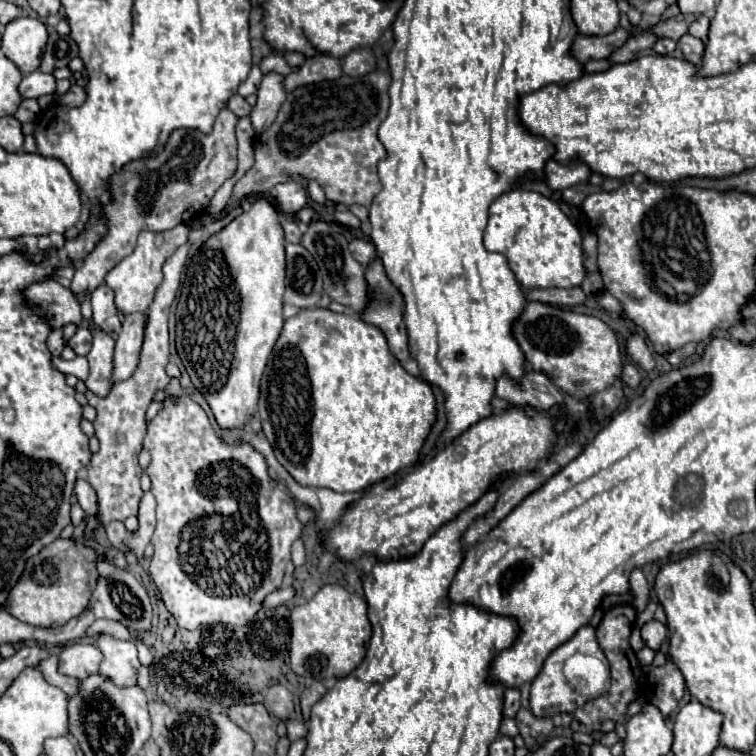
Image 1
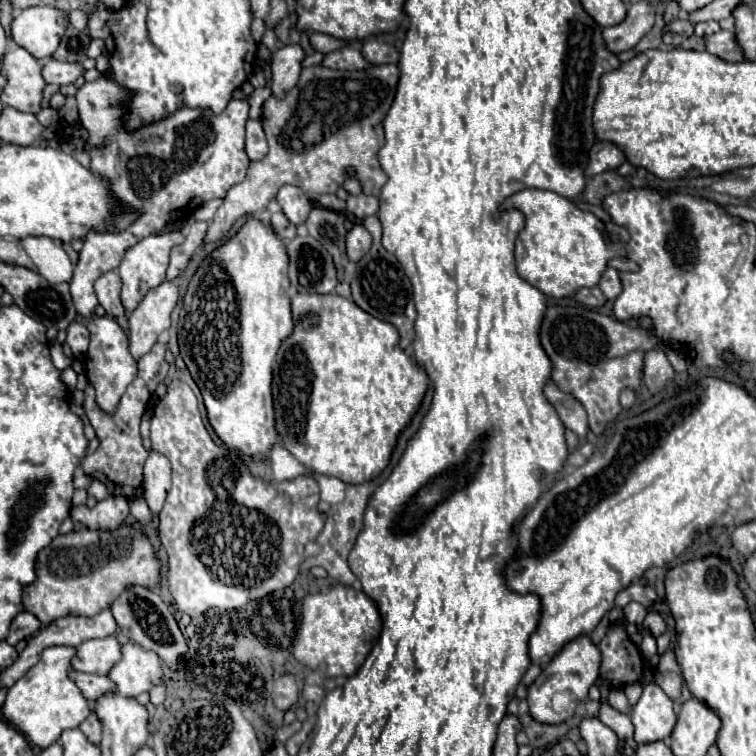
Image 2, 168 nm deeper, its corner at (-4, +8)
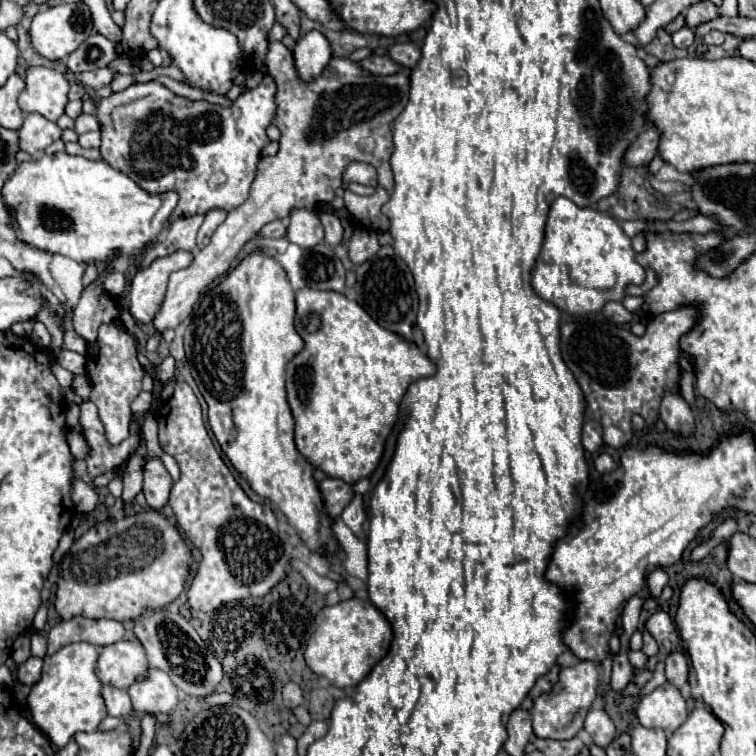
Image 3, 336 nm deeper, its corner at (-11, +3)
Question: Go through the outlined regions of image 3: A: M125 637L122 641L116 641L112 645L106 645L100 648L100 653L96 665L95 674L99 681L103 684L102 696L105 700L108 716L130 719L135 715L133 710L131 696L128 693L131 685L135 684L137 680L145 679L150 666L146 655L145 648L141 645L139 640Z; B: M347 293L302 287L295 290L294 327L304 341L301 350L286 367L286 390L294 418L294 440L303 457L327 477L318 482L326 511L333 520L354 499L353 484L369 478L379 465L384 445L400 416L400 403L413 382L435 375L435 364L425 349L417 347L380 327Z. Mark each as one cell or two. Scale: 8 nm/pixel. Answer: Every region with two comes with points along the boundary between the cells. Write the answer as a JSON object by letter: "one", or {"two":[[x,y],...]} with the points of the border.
{"A":{"two":[[103,684],[108,683],[127,690]]},"B":{"two":[[327,476],[342,478],[352,486]]}}

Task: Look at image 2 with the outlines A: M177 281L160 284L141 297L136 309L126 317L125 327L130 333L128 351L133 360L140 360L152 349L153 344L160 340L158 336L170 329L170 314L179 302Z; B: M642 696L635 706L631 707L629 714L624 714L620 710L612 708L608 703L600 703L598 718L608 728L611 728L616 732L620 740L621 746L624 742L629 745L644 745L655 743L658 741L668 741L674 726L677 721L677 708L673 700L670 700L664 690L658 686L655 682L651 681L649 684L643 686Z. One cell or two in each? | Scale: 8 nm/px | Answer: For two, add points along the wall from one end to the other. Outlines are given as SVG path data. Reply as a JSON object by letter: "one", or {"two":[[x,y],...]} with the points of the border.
{"A":"one","B":{"two":[[629,714],[628,716],[634,728],[632,734],[632,742],[634,744]]}}

